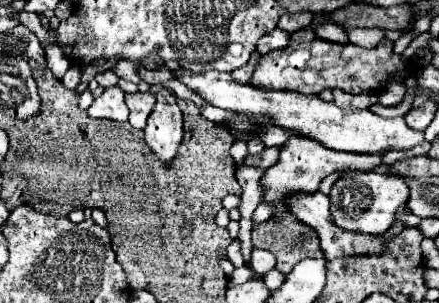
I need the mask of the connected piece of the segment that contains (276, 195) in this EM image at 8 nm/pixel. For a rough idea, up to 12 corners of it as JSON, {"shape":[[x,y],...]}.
{"shape":[[290,138],[266,170],[264,202],[286,212],[292,192],[316,192],[334,172],[370,172],[382,154],[326,150]]}

